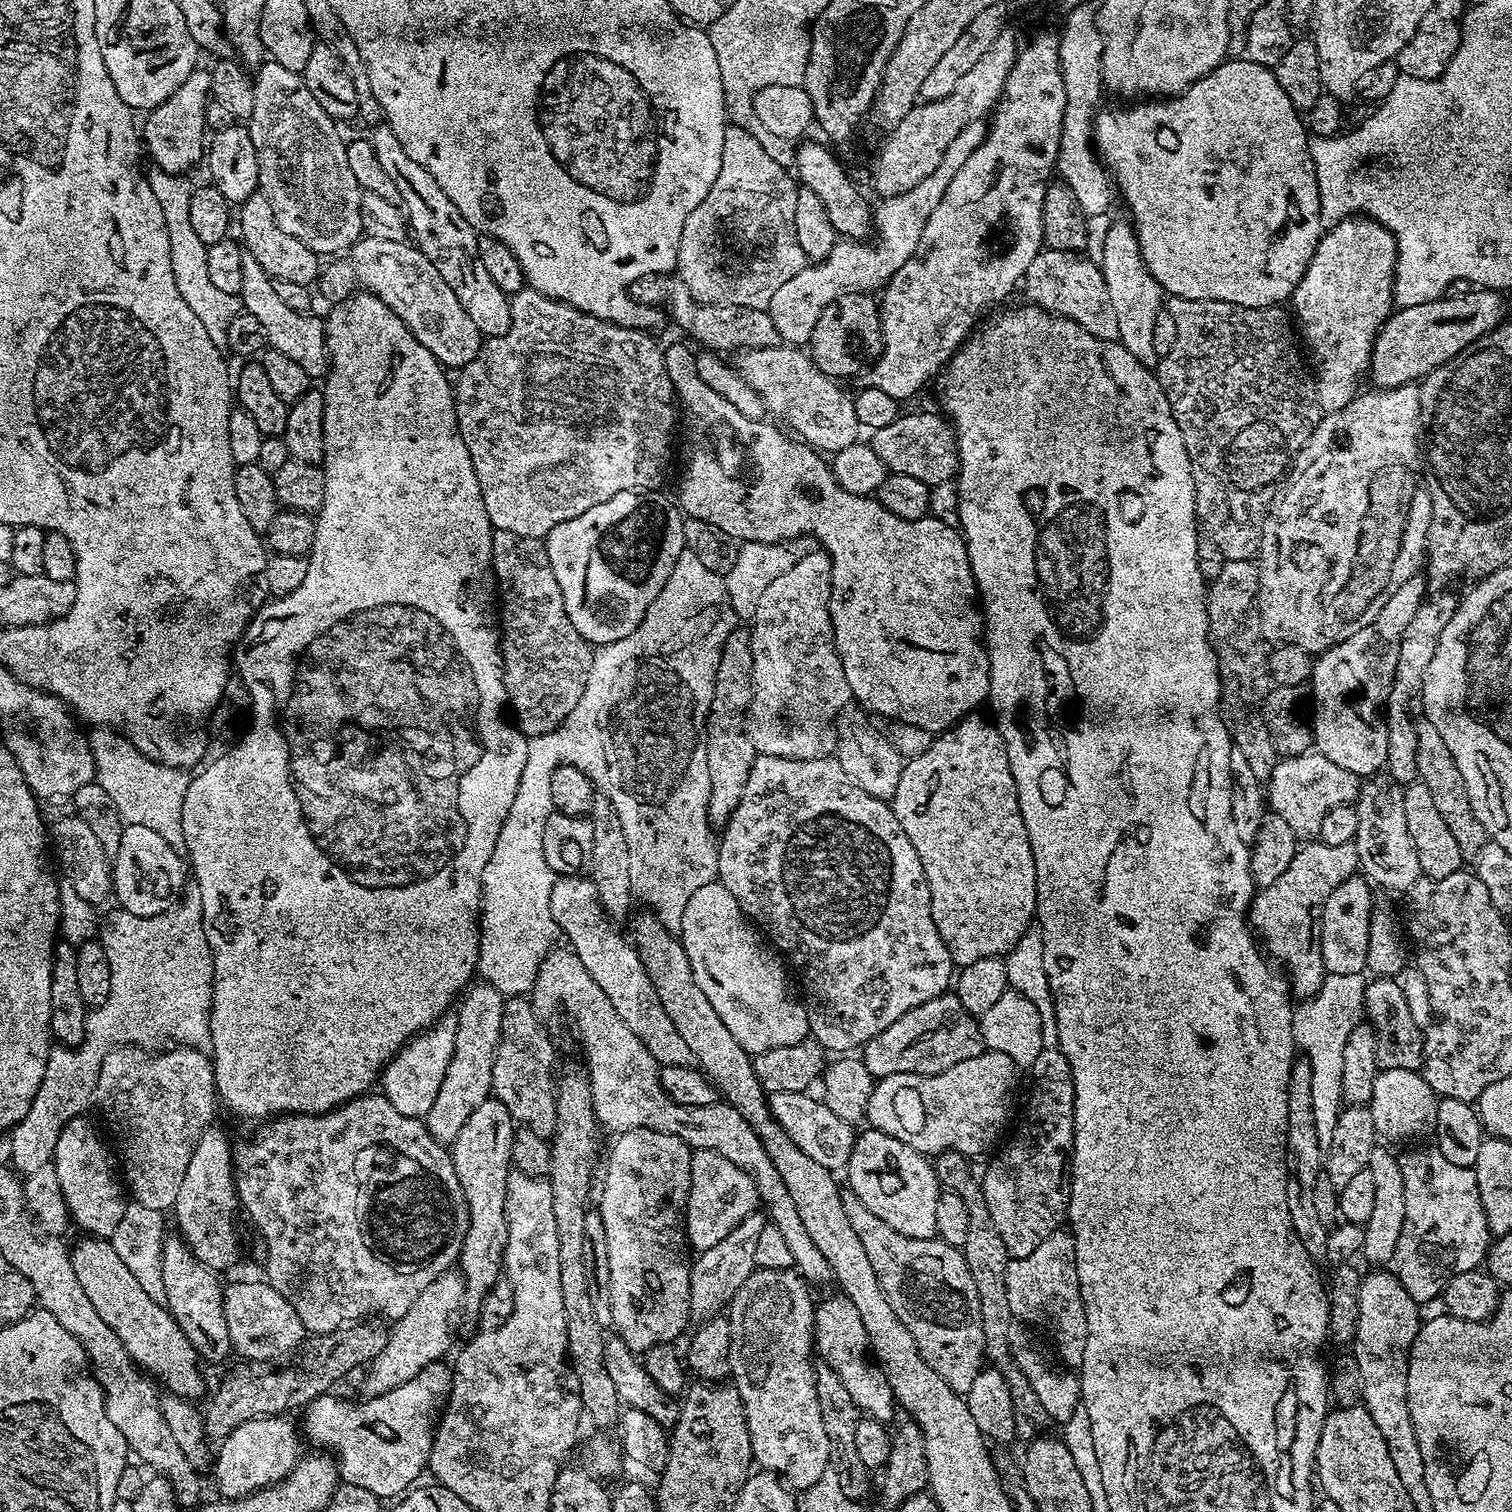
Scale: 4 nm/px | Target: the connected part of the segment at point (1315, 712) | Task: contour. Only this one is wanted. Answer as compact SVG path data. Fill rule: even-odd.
M1423 575L1412 576L1382 606L1378 618L1370 622L1370 626L1362 626L1358 634L1346 638L1346 642L1338 642L1325 652L1315 657L1312 665L1310 681L1310 704L1312 700L1312 720L1310 727L1314 739L1315 751L1322 753L1330 762L1342 766L1342 770L1350 770L1350 774L1367 778L1377 775L1386 762L1386 738L1388 727L1384 725L1384 709L1388 699L1388 691L1394 682L1394 666L1398 666L1398 642L1402 638L1402 630L1410 623L1410 618L1418 614L1418 606L1426 599L1426 580Z

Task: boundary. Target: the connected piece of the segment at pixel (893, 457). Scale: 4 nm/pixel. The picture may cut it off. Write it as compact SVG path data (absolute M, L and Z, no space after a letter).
M939 411L907 412L897 416L890 426L882 426L871 433L874 454L882 458L889 473L910 474L910 478L918 478L918 482L926 482L930 486L952 480L960 467L956 429Z

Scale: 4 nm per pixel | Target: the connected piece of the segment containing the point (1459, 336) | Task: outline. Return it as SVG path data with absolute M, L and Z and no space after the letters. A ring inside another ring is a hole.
M1469 290L1456 296L1447 294L1434 302L1422 302L1422 306L1396 308L1387 322L1380 327L1376 341L1372 347L1372 363L1370 377L1377 389L1397 388L1403 384L1419 382L1438 366L1442 366L1450 358L1454 358L1466 346L1470 346L1478 338L1494 331L1505 319L1504 300L1496 290Z

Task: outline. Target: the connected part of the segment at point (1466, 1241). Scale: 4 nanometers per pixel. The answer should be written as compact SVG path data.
M1429 1146L1429 1148L1416 1148L1413 1152L1400 1152L1398 1159L1402 1166L1402 1182L1406 1182L1406 1222L1402 1222L1402 1234L1398 1234L1398 1246L1396 1247L1396 1255L1394 1257L1394 1271L1396 1277L1402 1282L1402 1286L1406 1286L1406 1294L1410 1294L1410 1298L1414 1298L1414 1302L1421 1306L1427 1305L1427 1300L1432 1300L1441 1295L1446 1286L1446 1282L1450 1282L1450 1278L1454 1278L1454 1274L1462 1274L1463 1272L1475 1272L1485 1263L1488 1249L1490 1247L1490 1233L1488 1231L1488 1219L1486 1218L1486 1210L1480 1201L1480 1191L1478 1190L1478 1178L1476 1177L1475 1168L1467 1168L1466 1166L1454 1166L1454 1162L1450 1162L1441 1154L1439 1148Z

